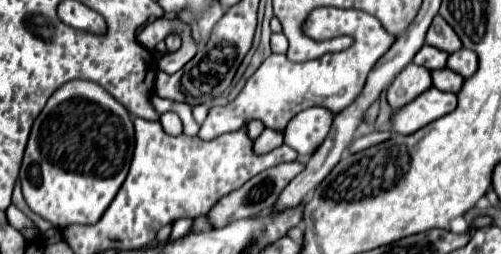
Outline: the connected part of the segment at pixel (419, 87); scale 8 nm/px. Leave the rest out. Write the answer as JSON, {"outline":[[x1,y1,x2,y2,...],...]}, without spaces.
{"outline":[[410,63,390,83,386,99,388,99,388,103,390,103,392,109,400,109,402,105,406,105,406,101,412,101,418,93,424,93,430,87,432,87,430,71,422,69,422,67,414,65,414,63]]}

